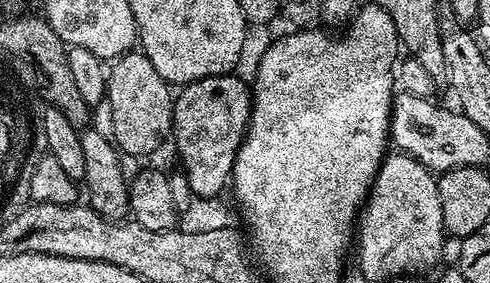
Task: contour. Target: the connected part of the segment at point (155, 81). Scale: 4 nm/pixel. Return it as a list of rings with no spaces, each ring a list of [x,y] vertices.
[[[142,50],[118,57],[107,68],[107,101],[113,110],[113,143],[124,157],[147,156],[173,132],[173,88],[165,83]]]

